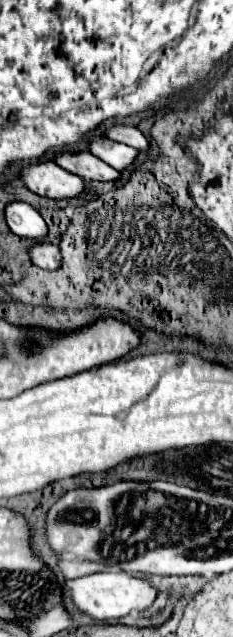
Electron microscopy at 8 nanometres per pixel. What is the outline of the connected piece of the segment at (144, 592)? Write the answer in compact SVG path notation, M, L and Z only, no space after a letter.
M121 570L81 576L81 578L65 582L65 586L69 586L71 602L77 608L77 612L81 612L93 620L111 620L111 618L127 616L131 610L145 610L147 606L151 606L151 602L157 596L157 590L147 580L129 576Z

